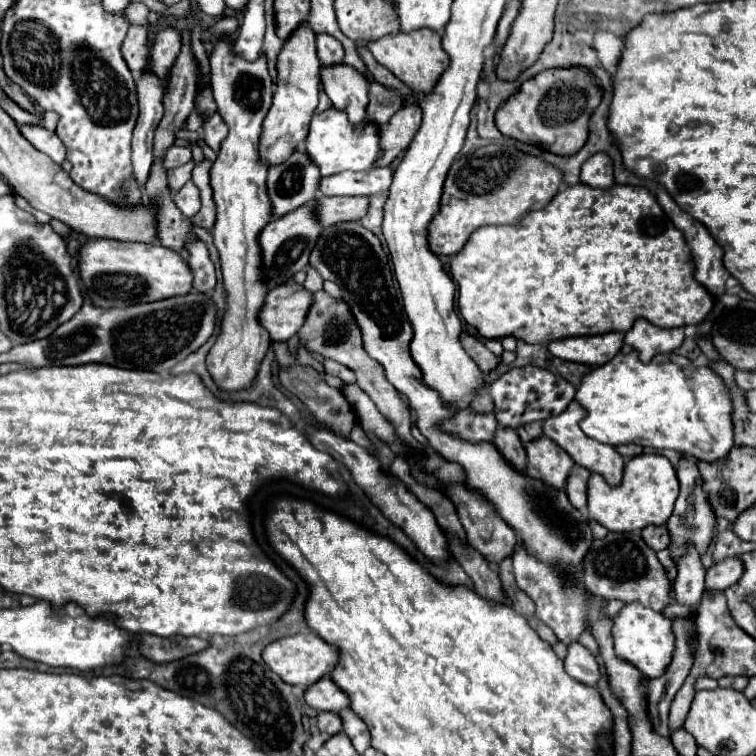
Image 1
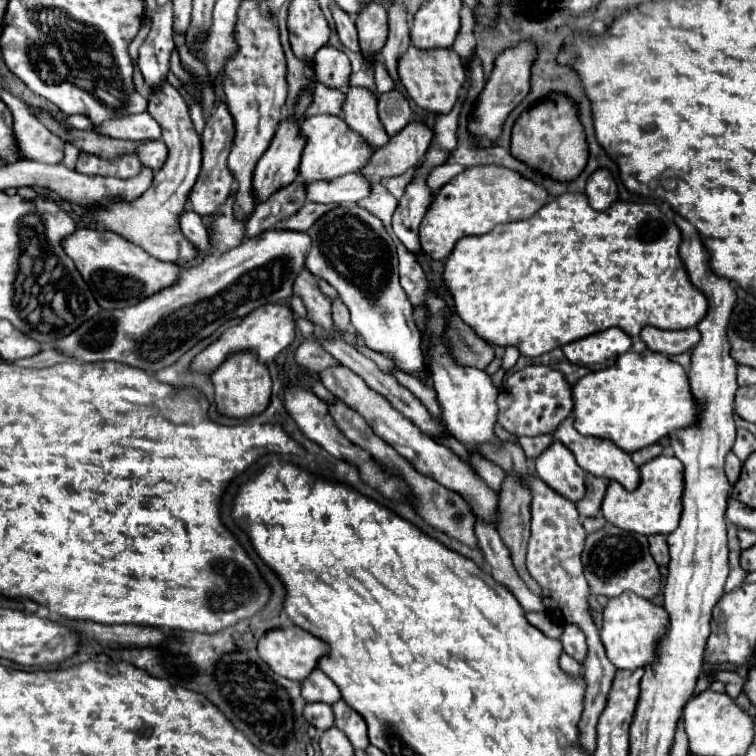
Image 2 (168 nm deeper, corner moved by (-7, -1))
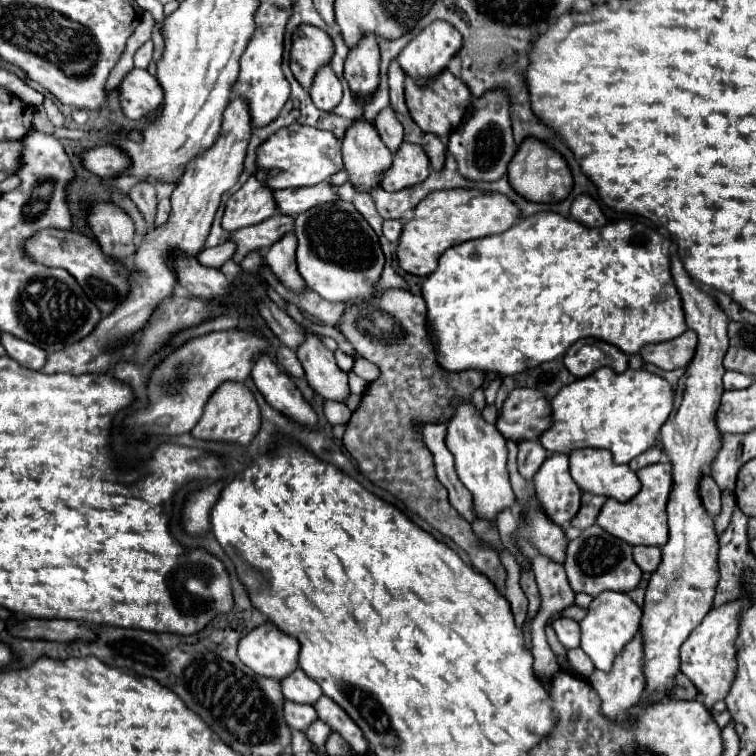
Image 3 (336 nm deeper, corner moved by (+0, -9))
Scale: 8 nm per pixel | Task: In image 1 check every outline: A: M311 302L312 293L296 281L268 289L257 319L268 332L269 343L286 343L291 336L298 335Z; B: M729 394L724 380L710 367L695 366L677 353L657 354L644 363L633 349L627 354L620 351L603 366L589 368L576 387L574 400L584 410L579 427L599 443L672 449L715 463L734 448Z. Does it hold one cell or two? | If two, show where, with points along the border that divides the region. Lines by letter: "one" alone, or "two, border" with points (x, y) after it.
A: one
B: one

